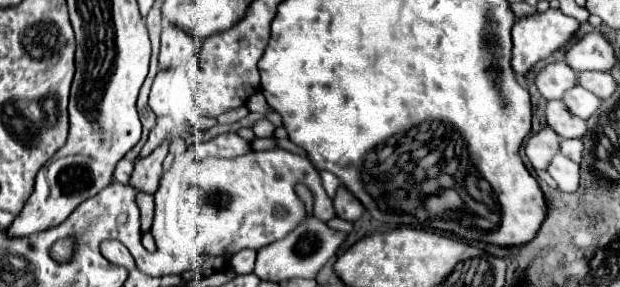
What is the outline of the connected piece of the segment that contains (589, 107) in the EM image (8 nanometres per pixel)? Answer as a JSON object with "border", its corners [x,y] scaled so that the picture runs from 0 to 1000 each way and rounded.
{"border":[[[931,296],[931,303],[918,310],[918,317],[908,331],[908,359],[915,366],[915,380],[918,380],[924,401],[931,401],[931,408],[937,408],[937,415],[950,415],[950,408],[966,380],[969,345],[960,338],[956,324],[950,324],[947,310],[940,310],[940,303]]]}

